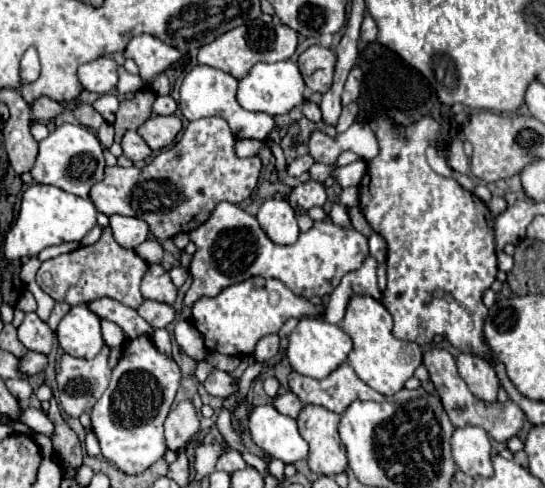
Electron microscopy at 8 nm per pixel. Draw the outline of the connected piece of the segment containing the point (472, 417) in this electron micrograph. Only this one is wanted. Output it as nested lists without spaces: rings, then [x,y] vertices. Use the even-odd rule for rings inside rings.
[[[430,349],[426,355],[424,355],[424,367],[428,369],[430,373],[430,379],[436,387],[436,393],[440,395],[442,399],[442,405],[444,405],[444,411],[448,413],[450,421],[454,427],[464,427],[464,425],[478,425],[482,427],[490,437],[494,437],[496,441],[508,441],[510,437],[514,437],[522,425],[524,425],[524,413],[520,411],[520,407],[512,401],[506,401],[506,403],[484,403],[480,399],[476,399],[470,391],[468,391],[468,385],[464,383],[464,379],[460,379],[458,375],[458,369],[456,369],[456,361],[454,357],[444,351],[444,349]]]

